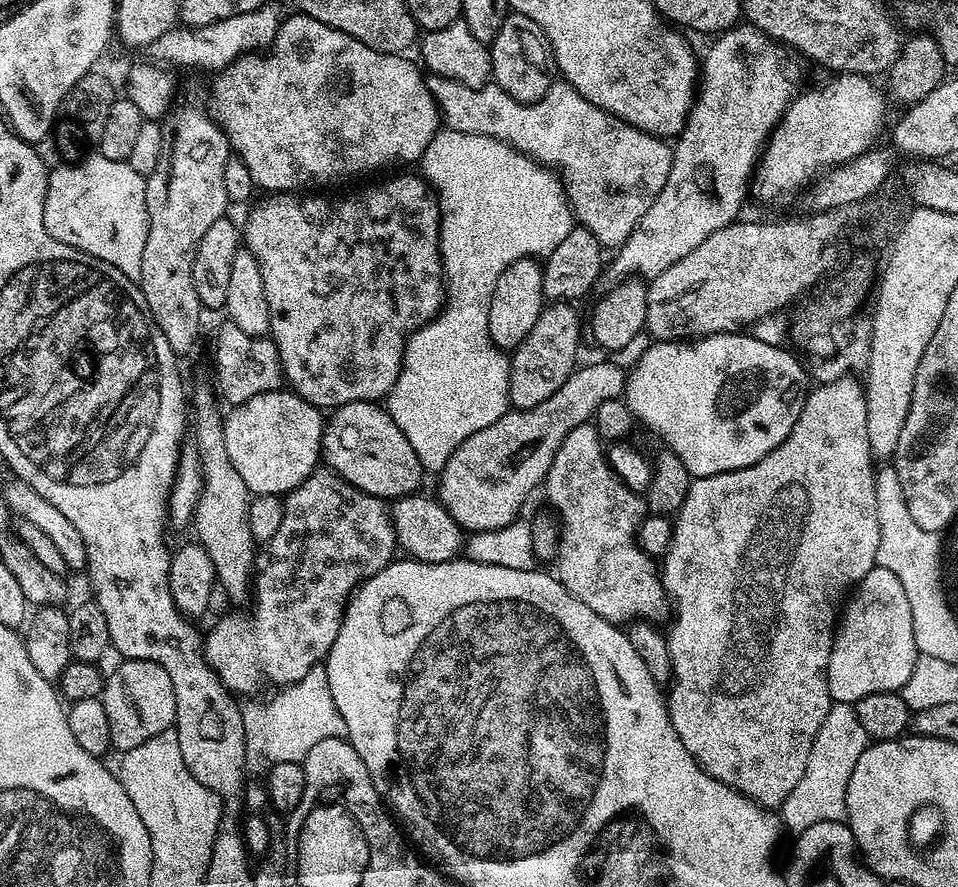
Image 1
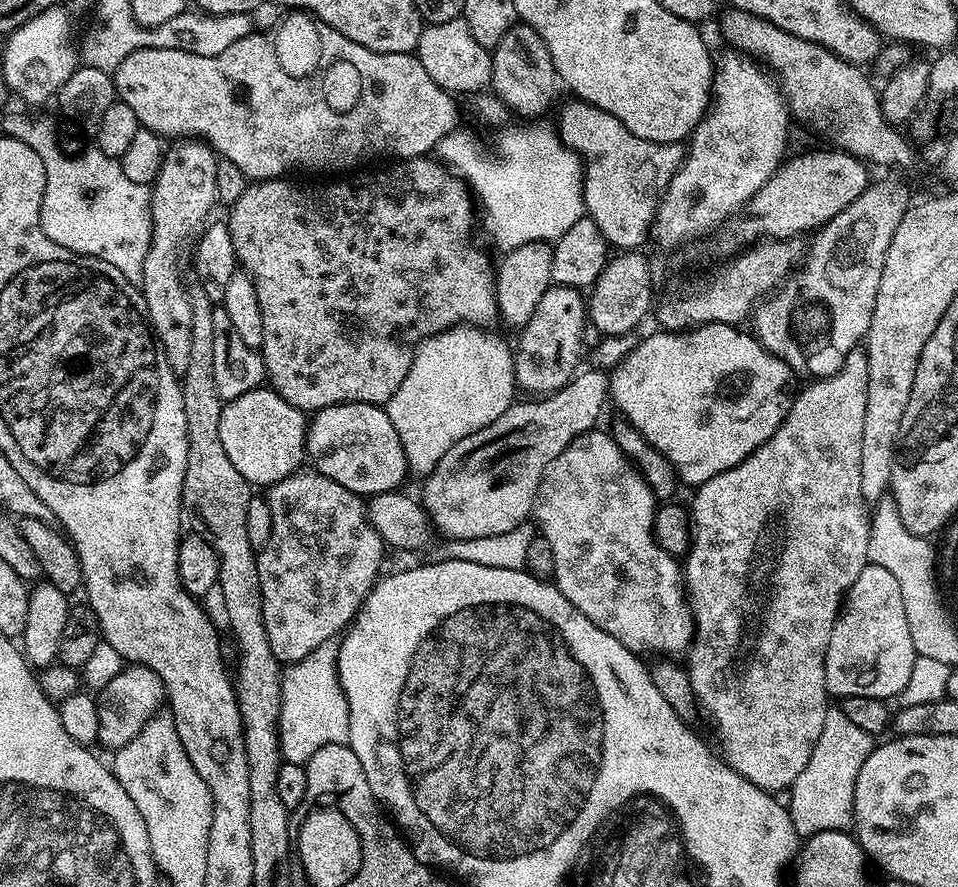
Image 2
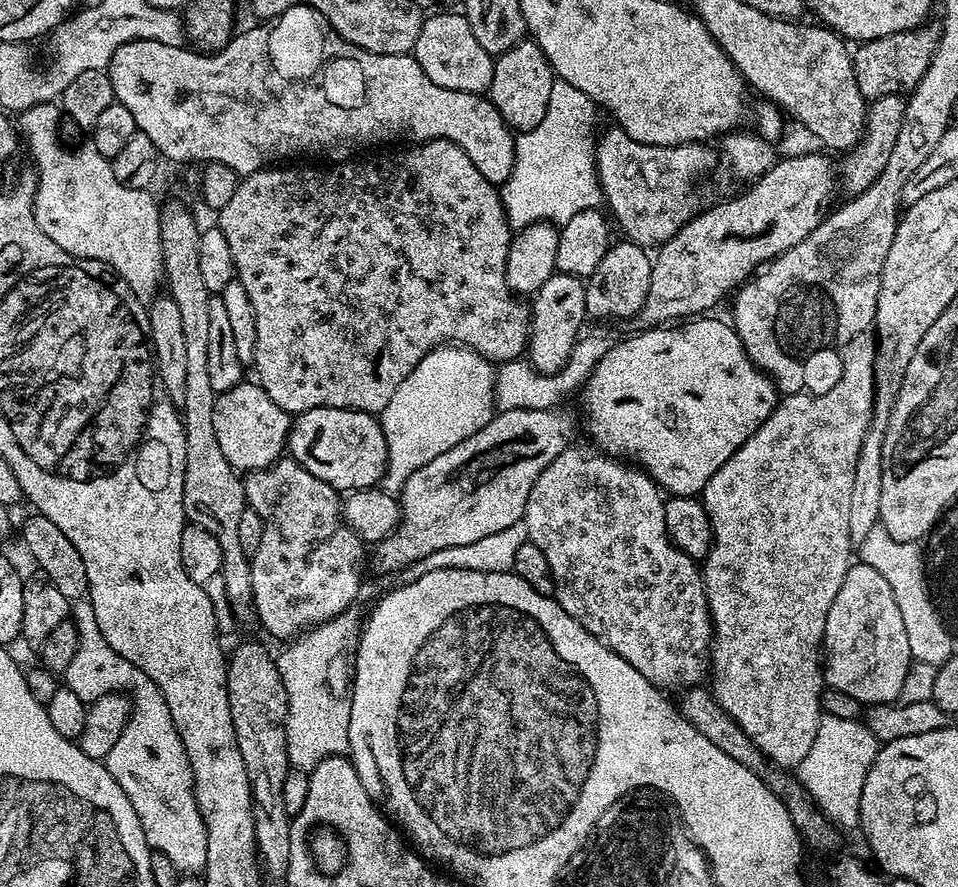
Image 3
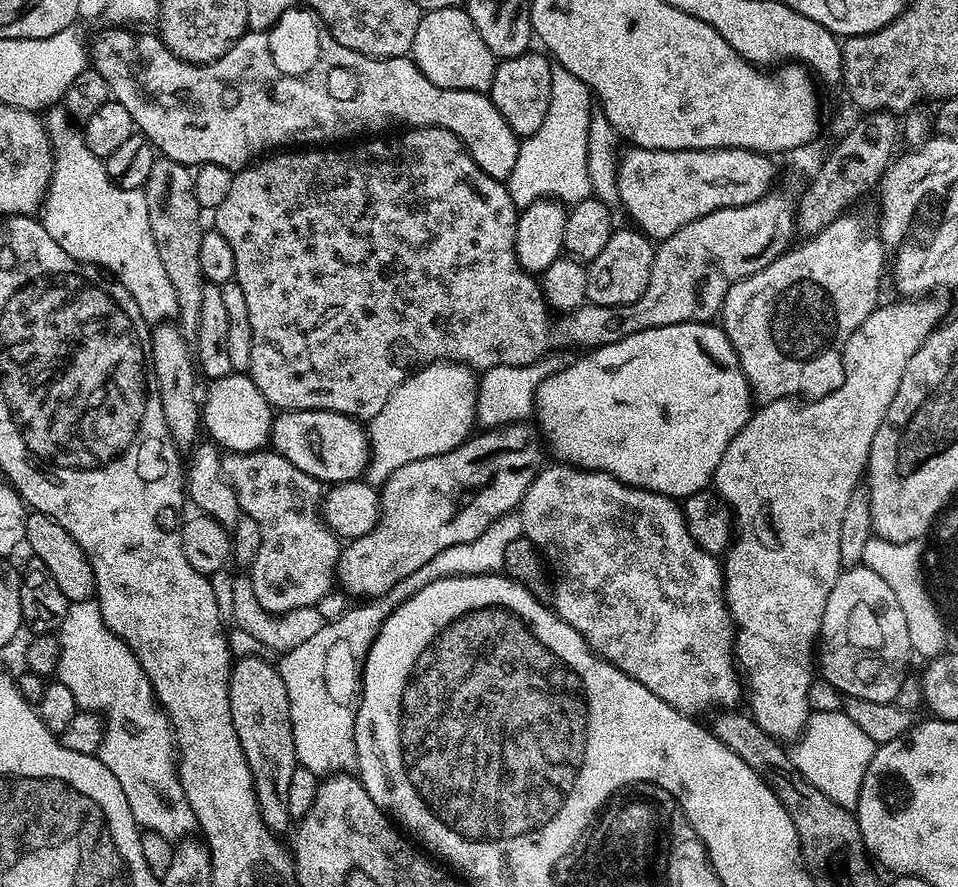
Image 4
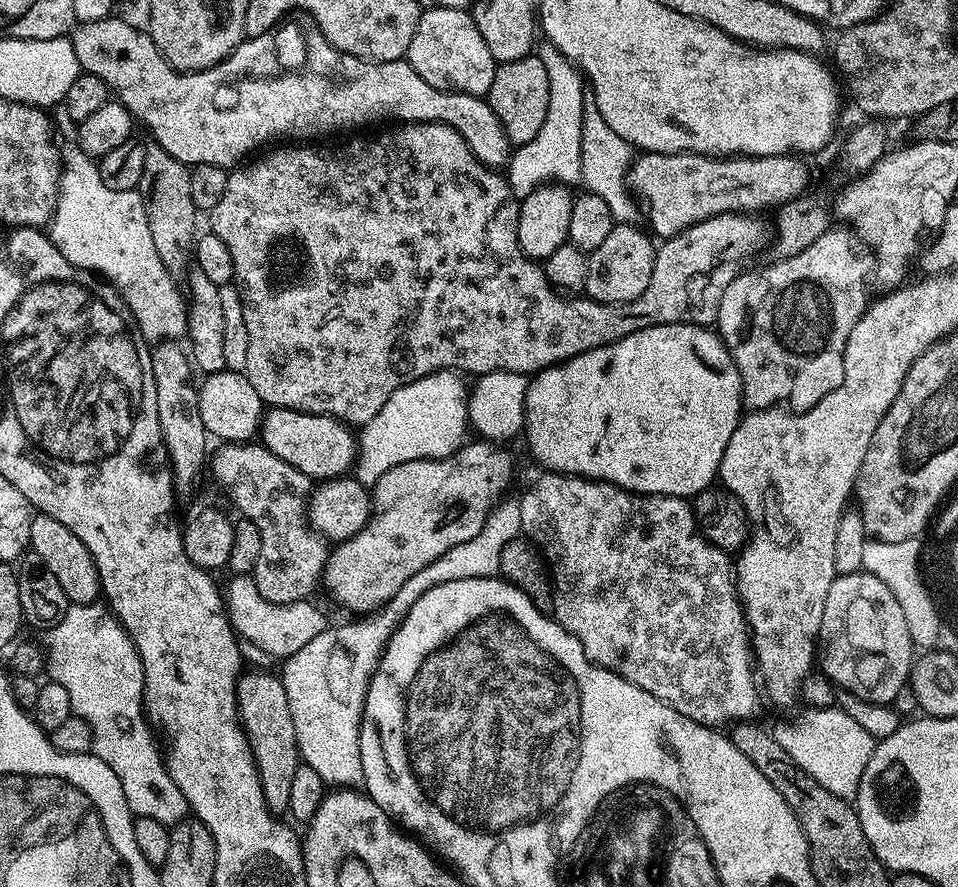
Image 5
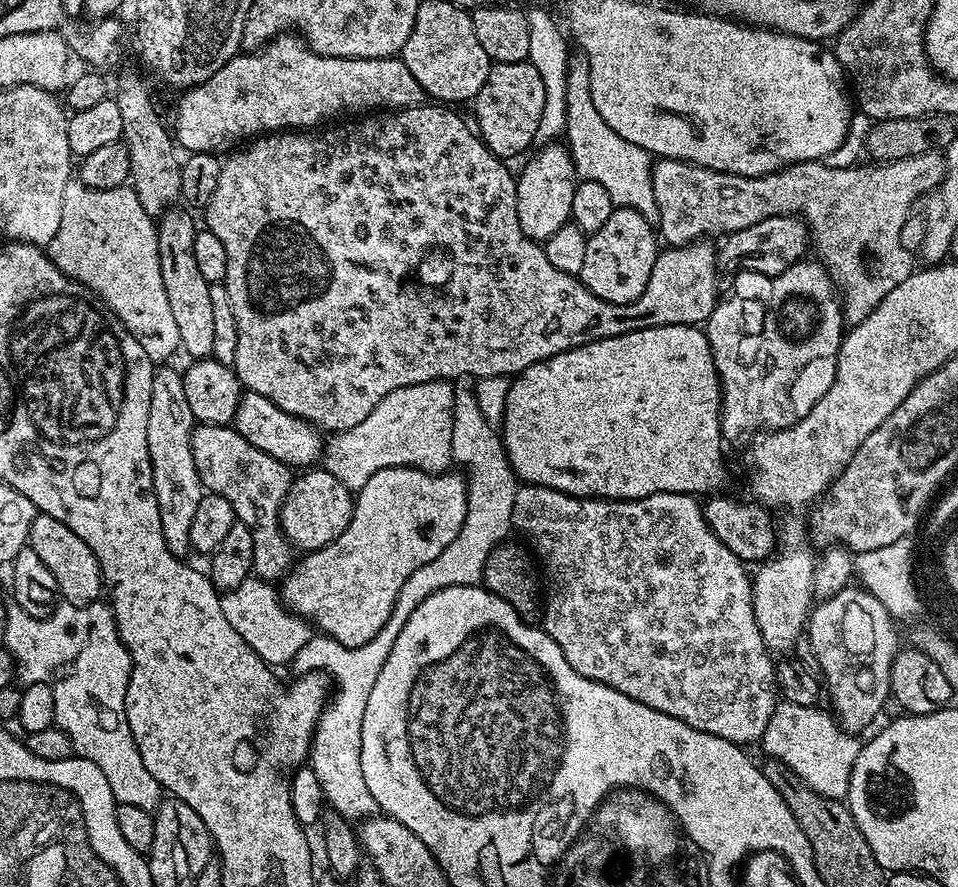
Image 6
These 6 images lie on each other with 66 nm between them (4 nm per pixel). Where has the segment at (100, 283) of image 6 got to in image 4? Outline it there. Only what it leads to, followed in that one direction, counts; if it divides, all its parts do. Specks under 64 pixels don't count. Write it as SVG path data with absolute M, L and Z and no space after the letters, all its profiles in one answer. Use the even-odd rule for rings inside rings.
M62 106L49 107L42 116L52 146L52 177L48 194L42 205L42 223L46 234L70 254L70 258L83 264L94 264L105 273L119 280L134 298L142 318L150 326L172 322L177 319L179 308L174 285L162 266L158 246L154 246L154 234L150 234L150 214L146 214L146 198L139 188L122 188L108 176L104 160L95 156L86 146L83 135L71 128L68 111Z

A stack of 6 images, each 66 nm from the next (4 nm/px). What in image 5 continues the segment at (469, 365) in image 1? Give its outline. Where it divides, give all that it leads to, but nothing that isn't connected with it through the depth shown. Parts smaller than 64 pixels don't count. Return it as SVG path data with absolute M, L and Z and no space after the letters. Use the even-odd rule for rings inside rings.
M541 43L538 55L542 66L546 66L546 78L550 78L550 106L546 110L546 122L542 122L542 130L538 130L538 134L534 134L530 142L519 145L511 153L506 165L508 185L520 198L528 196L543 182L555 180L566 186L581 183L580 138L586 109L585 77L579 67L565 58L552 44ZM445 370L435 372L429 376L418 378L411 384L403 384L370 418L370 422L363 425L358 432L358 451L354 461L354 478L360 484L371 486L386 474L394 466L402 462L414 462L415 460L441 460L452 456L465 443L464 431L468 432L470 425L468 420L468 395L469 389L460 381L461 377L455 371Z

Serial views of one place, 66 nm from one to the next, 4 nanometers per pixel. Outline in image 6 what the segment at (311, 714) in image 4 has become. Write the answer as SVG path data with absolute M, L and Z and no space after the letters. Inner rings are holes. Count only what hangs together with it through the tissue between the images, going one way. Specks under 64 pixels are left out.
M430 562L426 567L420 568L420 580L411 576L406 582L406 586L402 586L400 596L396 600L396 605L386 626L370 642L359 644L356 648L348 648L345 644L339 644L331 636L316 634L298 650L294 661L297 673L307 674L323 670L335 683L336 680L340 683L337 688L335 685L330 707L321 715L320 722L316 726L310 753L310 767L318 774L318 782L322 782L322 790L326 793L327 803L333 809L349 808L352 812L368 812L364 814L372 814L377 811L376 799L372 796L370 786L367 785L366 778L362 774L362 762L360 761L360 739L364 733L362 722L366 702L370 698L370 690L390 654L394 642L400 639L402 626L406 626L408 618L416 612L416 608L429 594L440 591L436 580L452 580L452 572L444 572L444 564Z

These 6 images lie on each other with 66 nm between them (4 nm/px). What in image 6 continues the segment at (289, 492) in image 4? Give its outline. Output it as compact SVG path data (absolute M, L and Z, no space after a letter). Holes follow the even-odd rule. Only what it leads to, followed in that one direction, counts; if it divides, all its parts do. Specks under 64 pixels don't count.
M197 423L192 429L192 453L194 454L194 466L198 470L200 481L204 483L205 489L208 492L217 492L219 496L226 498L230 506L234 506L237 521L245 524L252 531L253 573L267 582L279 581L294 564L294 559L292 560L294 548L285 538L282 527L282 509L288 498L288 491L292 489L294 479L289 465L278 463L270 454L258 450L258 446L250 446L250 442L246 442L246 438L242 438L242 434L237 432L235 427L223 424Z

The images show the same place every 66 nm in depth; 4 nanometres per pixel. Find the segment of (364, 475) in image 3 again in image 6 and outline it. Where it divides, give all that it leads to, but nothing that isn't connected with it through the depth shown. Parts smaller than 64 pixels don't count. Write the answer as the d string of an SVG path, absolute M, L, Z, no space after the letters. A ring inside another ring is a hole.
M245 391L241 395L240 405L236 407L234 427L242 434L242 438L246 438L246 442L250 442L250 446L258 446L258 450L270 454L278 463L289 465L293 469L315 465L312 463L321 459L326 448L325 441L320 441L321 433L313 425L299 420L297 416L286 414L286 410L274 406L270 398L257 392Z

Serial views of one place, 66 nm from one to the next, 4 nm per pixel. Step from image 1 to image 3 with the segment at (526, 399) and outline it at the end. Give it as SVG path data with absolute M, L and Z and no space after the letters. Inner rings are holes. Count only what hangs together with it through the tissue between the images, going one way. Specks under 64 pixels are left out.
M554 272L533 295L530 304L528 360L539 372L552 374L562 369L587 319L585 281L565 272Z

